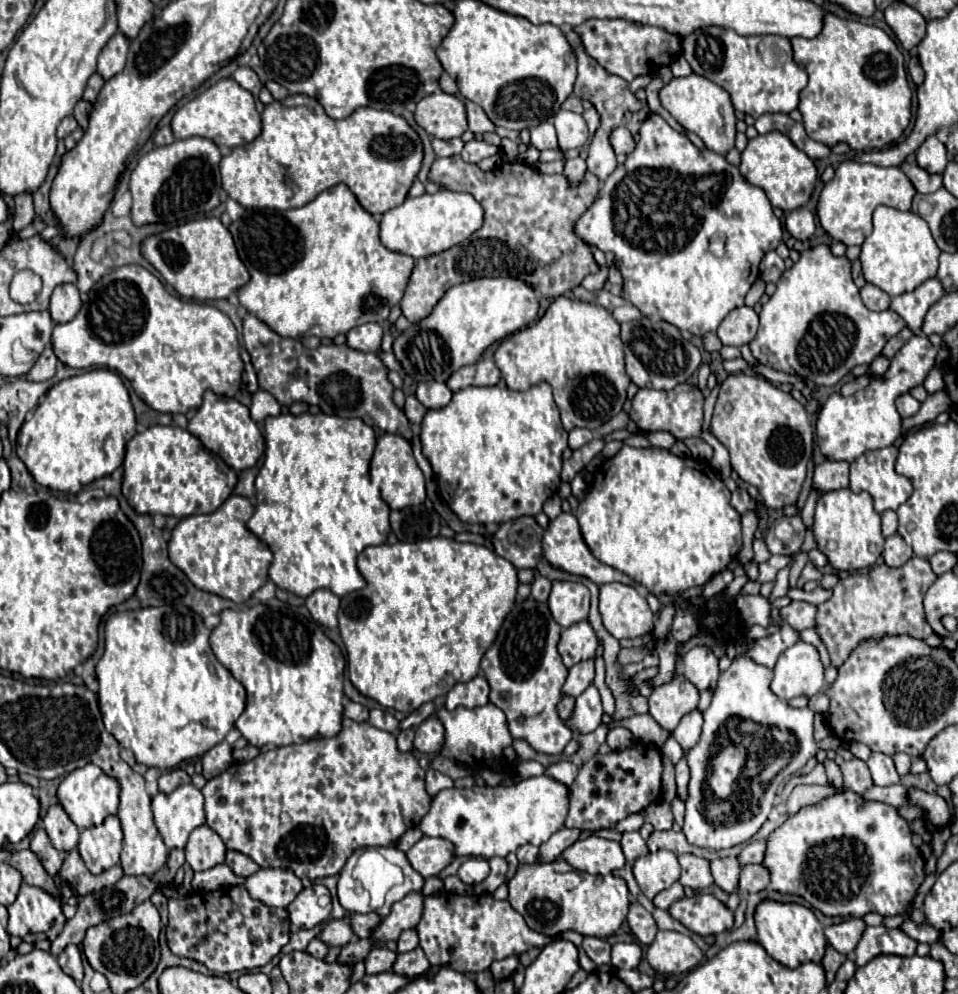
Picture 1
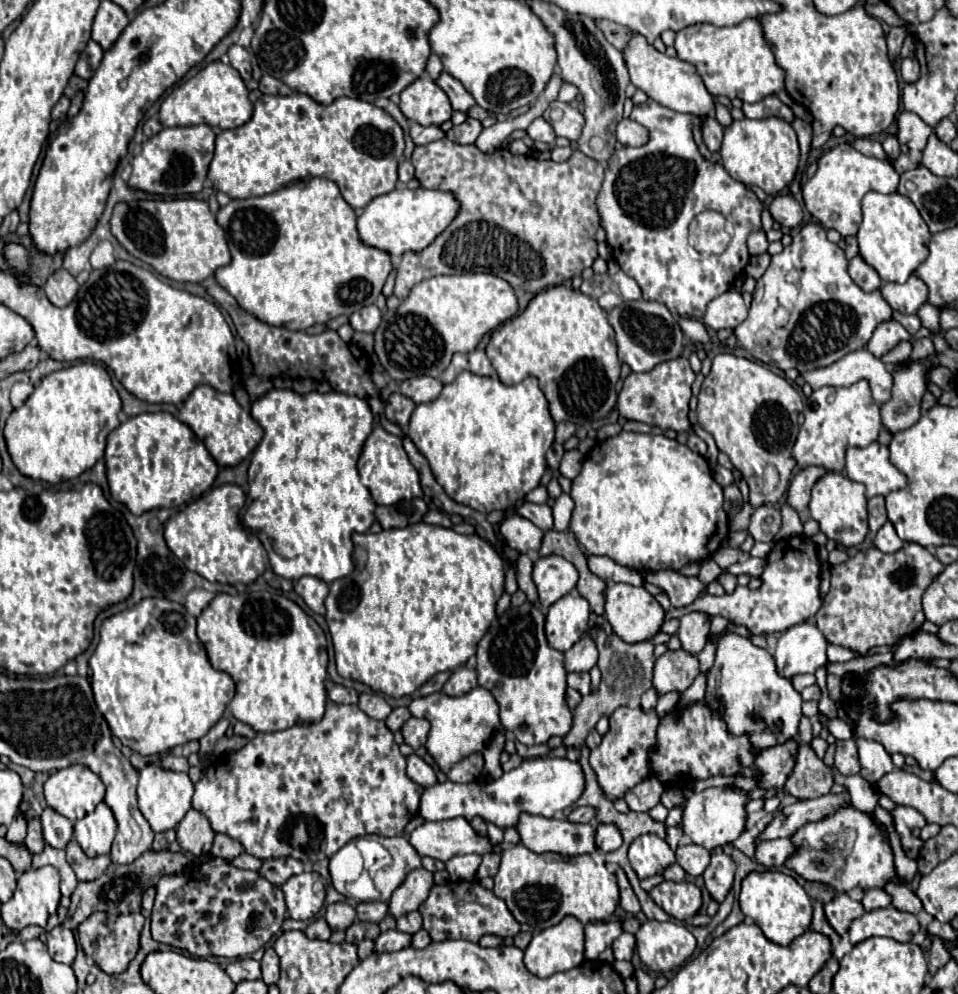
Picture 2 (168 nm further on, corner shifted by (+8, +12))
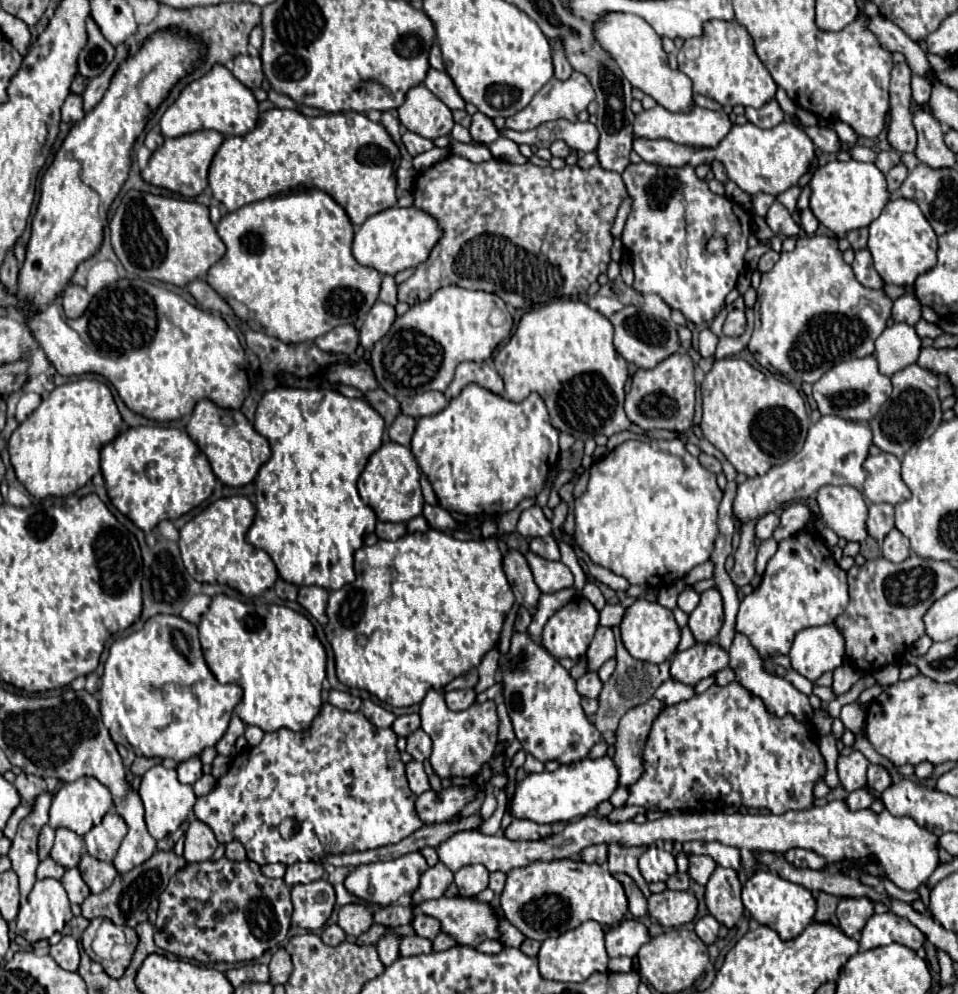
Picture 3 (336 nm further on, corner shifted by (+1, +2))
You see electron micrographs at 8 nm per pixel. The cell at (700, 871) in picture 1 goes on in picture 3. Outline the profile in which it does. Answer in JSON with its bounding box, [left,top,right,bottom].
[689,855,717,885]

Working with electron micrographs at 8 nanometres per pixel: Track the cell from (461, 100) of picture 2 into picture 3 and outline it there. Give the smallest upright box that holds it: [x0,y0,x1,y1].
[423,69,465,109]

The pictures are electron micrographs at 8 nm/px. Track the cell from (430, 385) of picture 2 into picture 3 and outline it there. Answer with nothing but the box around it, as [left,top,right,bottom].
[401,391,447,419]

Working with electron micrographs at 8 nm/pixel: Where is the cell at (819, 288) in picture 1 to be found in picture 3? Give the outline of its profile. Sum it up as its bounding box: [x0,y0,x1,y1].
[749,237,893,385]

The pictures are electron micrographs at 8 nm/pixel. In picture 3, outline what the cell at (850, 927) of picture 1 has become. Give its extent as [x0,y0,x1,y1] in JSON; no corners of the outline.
[837,899,873,937]

